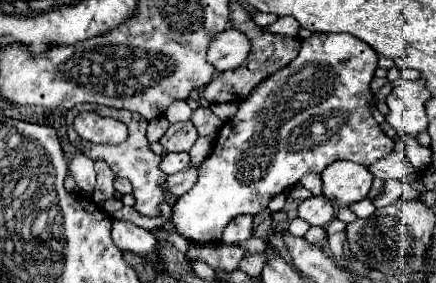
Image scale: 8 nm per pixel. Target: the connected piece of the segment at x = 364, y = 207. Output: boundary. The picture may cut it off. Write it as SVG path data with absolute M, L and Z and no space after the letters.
M366 198L366 200L362 200L362 202L356 202L356 204L350 206L350 208L352 208L352 212L354 212L356 216L360 216L360 218L368 218L368 216L376 210L370 198Z

